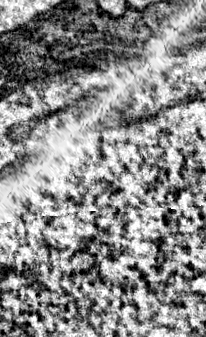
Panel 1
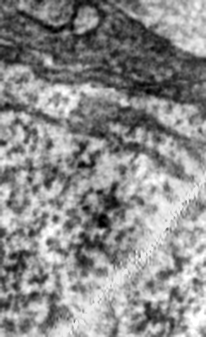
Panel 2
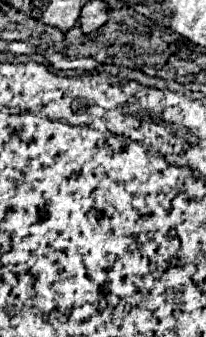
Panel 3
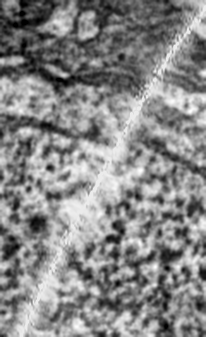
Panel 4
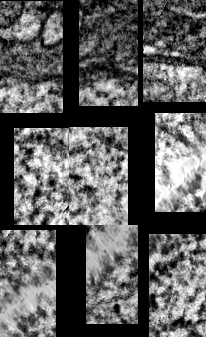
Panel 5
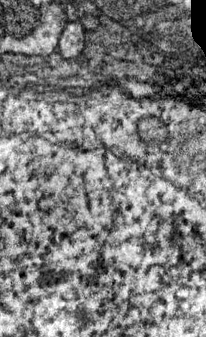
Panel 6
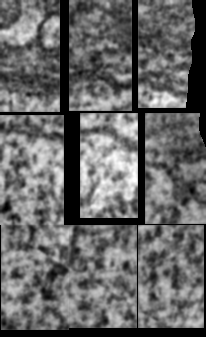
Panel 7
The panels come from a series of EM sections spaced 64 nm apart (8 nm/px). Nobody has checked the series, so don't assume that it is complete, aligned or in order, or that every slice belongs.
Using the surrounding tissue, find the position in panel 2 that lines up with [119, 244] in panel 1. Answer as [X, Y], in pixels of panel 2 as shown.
[62, 249]

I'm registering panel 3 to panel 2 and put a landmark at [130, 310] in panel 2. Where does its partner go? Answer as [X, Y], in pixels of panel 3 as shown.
[125, 312]

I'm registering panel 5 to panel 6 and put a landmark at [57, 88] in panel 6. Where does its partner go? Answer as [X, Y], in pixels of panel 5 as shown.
[39, 79]

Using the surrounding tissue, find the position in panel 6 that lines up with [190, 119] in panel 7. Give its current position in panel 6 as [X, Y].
[195, 129]

